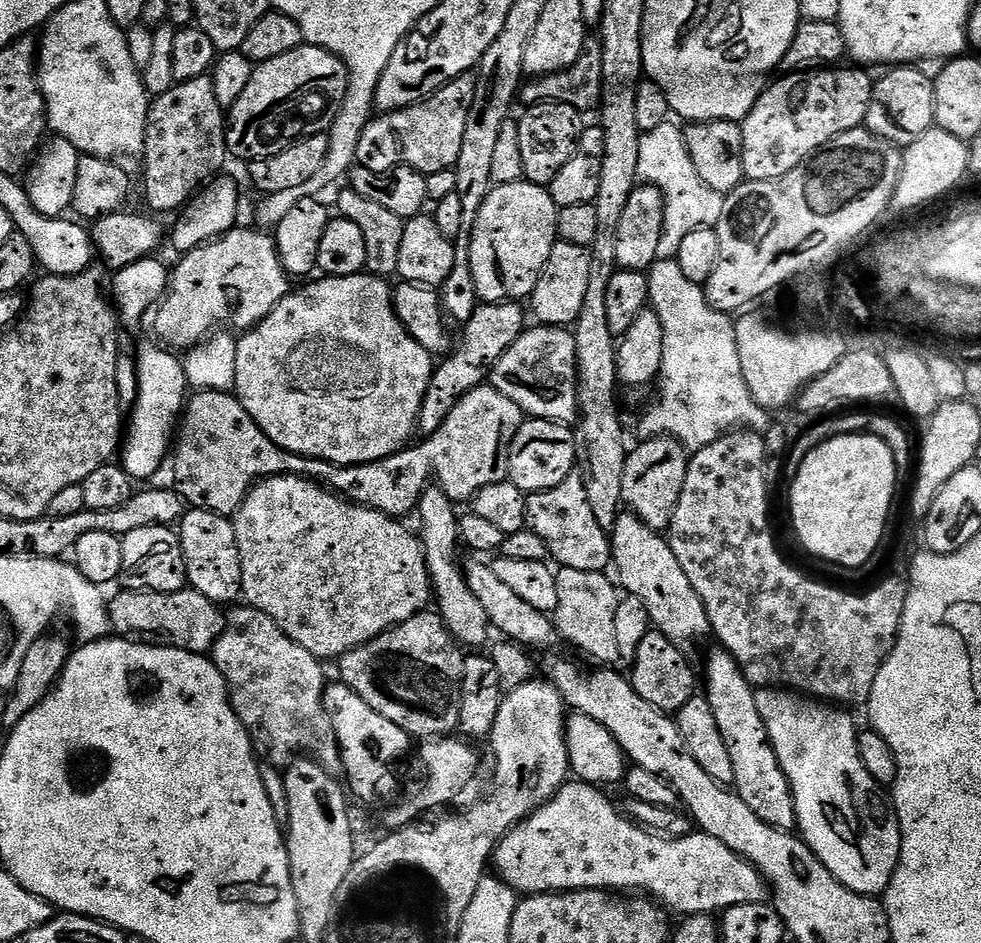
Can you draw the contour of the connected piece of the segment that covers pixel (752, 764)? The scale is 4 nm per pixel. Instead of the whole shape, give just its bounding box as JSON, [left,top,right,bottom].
[706,650,798,832]

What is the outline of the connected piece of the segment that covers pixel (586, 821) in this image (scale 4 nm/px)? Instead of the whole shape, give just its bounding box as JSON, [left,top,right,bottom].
[494,782,770,917]

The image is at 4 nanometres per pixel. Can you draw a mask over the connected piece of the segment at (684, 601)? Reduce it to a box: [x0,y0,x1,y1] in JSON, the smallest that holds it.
[611,514,710,641]

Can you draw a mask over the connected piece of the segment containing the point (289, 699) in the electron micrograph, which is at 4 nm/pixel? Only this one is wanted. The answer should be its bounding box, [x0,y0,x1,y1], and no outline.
[210,606,338,762]

